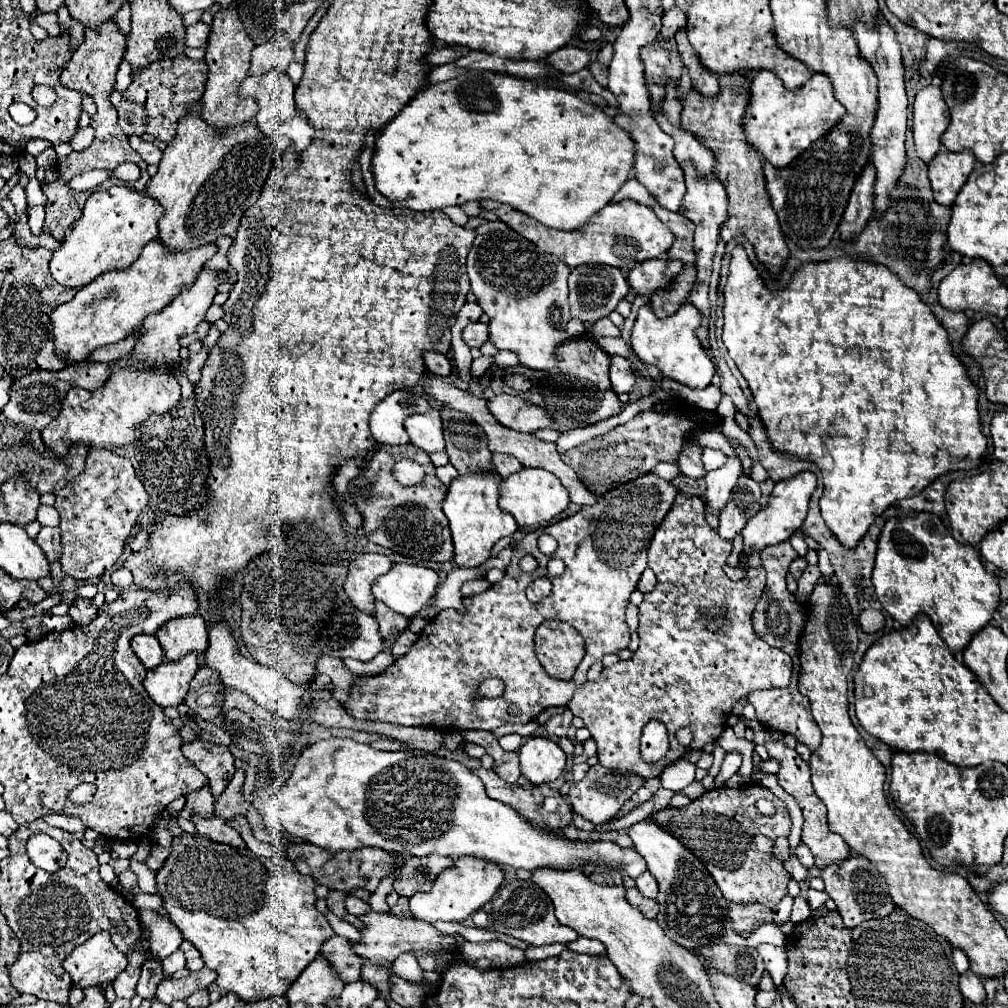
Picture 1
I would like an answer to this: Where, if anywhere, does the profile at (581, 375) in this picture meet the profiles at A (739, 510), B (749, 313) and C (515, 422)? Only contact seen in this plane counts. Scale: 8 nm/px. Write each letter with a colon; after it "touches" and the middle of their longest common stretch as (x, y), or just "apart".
A: apart
B: apart
C: touches (538, 407)

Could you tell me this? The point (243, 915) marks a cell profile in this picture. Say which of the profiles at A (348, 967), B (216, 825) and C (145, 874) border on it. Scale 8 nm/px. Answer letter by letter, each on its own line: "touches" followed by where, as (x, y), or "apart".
A: touches (324, 942)
B: touches (219, 842)
C: touches (155, 884)

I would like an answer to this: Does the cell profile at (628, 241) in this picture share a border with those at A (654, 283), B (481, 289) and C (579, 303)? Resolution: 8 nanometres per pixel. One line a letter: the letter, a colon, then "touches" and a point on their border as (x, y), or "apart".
A: touches (647, 259)
B: touches (534, 243)
C: touches (597, 263)

